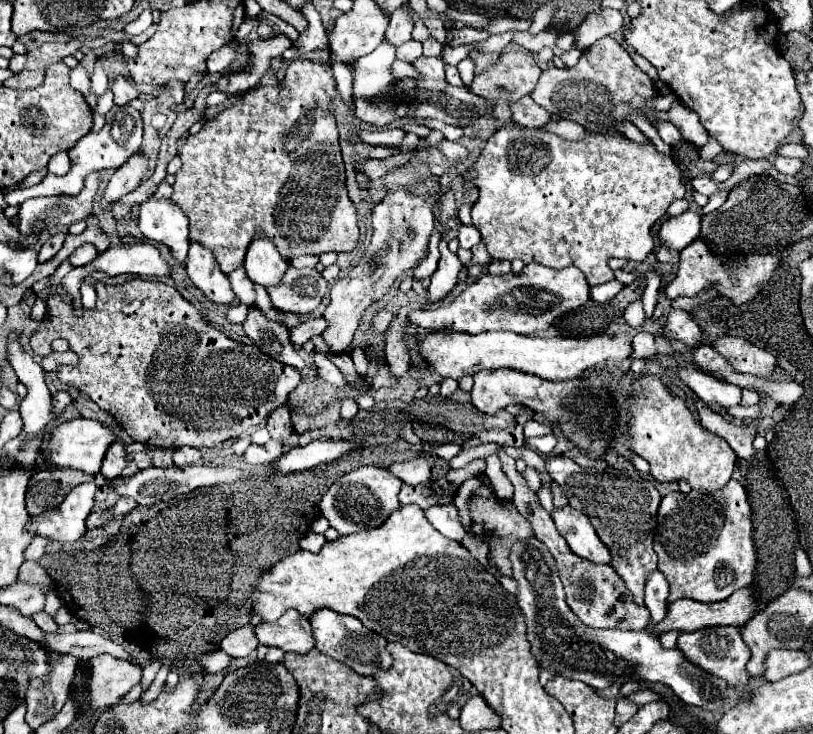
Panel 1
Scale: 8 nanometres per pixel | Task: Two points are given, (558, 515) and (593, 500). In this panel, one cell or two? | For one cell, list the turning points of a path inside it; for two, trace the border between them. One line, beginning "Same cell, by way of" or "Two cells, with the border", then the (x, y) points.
Two cells, with the border (568, 505), (589, 517), (598, 537), (611, 551), (612, 562), (610, 565)

